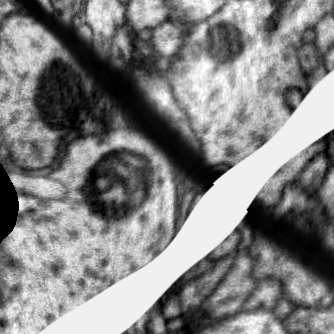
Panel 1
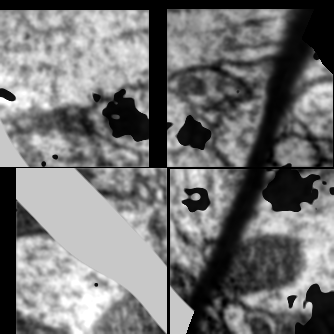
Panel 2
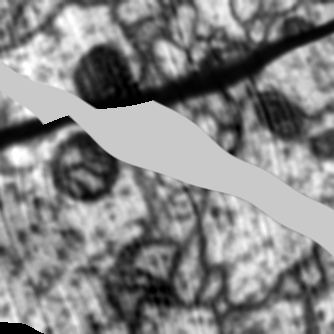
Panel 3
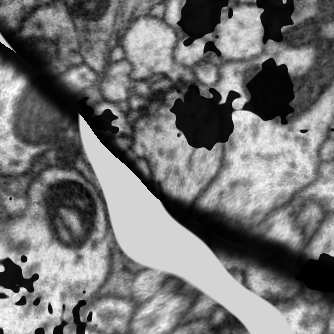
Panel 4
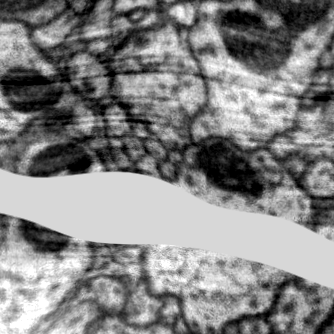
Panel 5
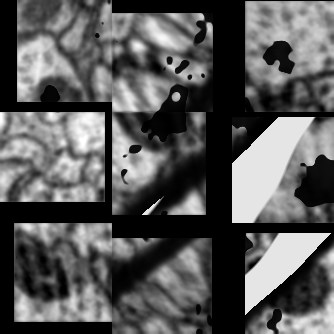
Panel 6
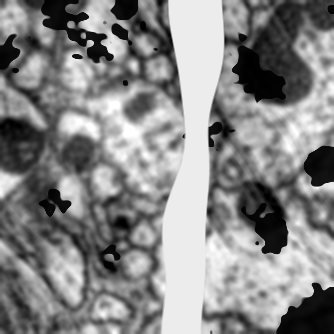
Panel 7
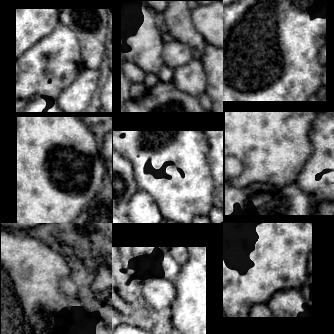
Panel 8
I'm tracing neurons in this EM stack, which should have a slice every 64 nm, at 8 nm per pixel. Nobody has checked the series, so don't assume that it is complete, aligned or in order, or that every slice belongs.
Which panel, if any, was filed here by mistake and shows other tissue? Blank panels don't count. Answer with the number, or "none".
2

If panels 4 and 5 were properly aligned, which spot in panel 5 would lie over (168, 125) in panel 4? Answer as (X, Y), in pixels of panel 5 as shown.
(143, 68)

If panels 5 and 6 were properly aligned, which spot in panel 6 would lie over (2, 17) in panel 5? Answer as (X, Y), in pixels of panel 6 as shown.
(32, 32)

